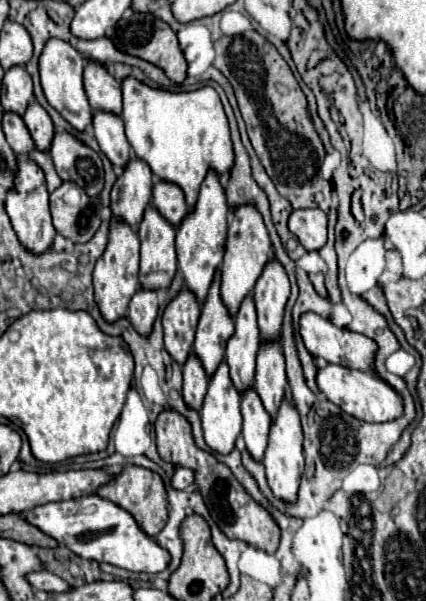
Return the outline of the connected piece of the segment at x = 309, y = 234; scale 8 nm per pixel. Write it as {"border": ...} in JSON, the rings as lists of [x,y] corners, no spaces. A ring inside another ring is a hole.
{"border":[[[320,208],[292,210],[288,218],[290,232],[306,250],[320,250],[326,244],[326,224],[328,218]]]}

